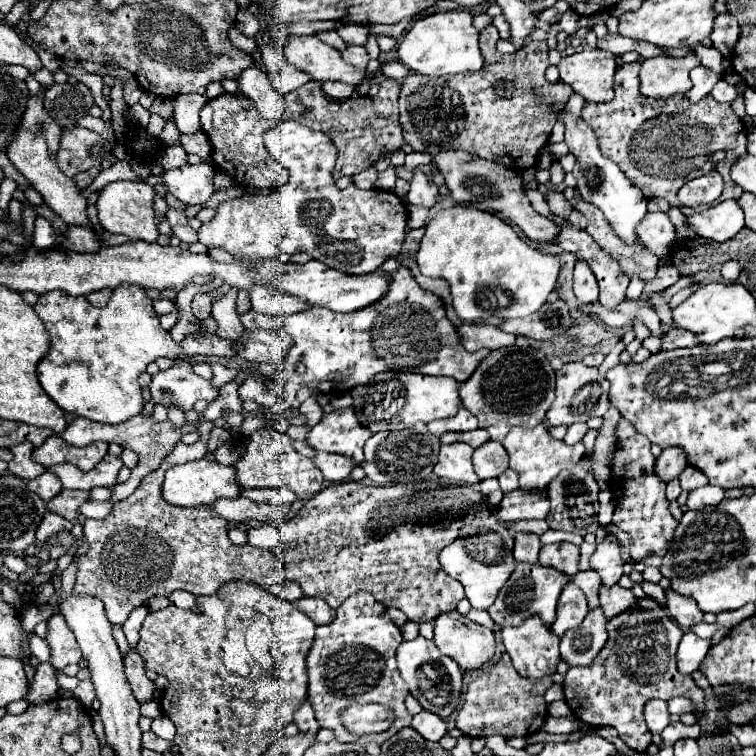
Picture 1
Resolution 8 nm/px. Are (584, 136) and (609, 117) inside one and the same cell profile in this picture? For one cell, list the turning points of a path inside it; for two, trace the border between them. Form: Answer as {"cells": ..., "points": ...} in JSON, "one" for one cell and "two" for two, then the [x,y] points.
{"cells":"two","points":[[582,116],[582,119],[592,127],[594,133],[598,136],[600,151],[608,159],[614,161],[626,174]]}

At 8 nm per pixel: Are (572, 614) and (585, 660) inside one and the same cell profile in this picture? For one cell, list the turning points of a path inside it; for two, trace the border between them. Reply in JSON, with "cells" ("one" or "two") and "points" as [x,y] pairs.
{"cells":"two","points":[[559,638],[562,638],[569,630],[575,629],[576,627],[580,627],[582,621],[584,621],[589,611]]}

